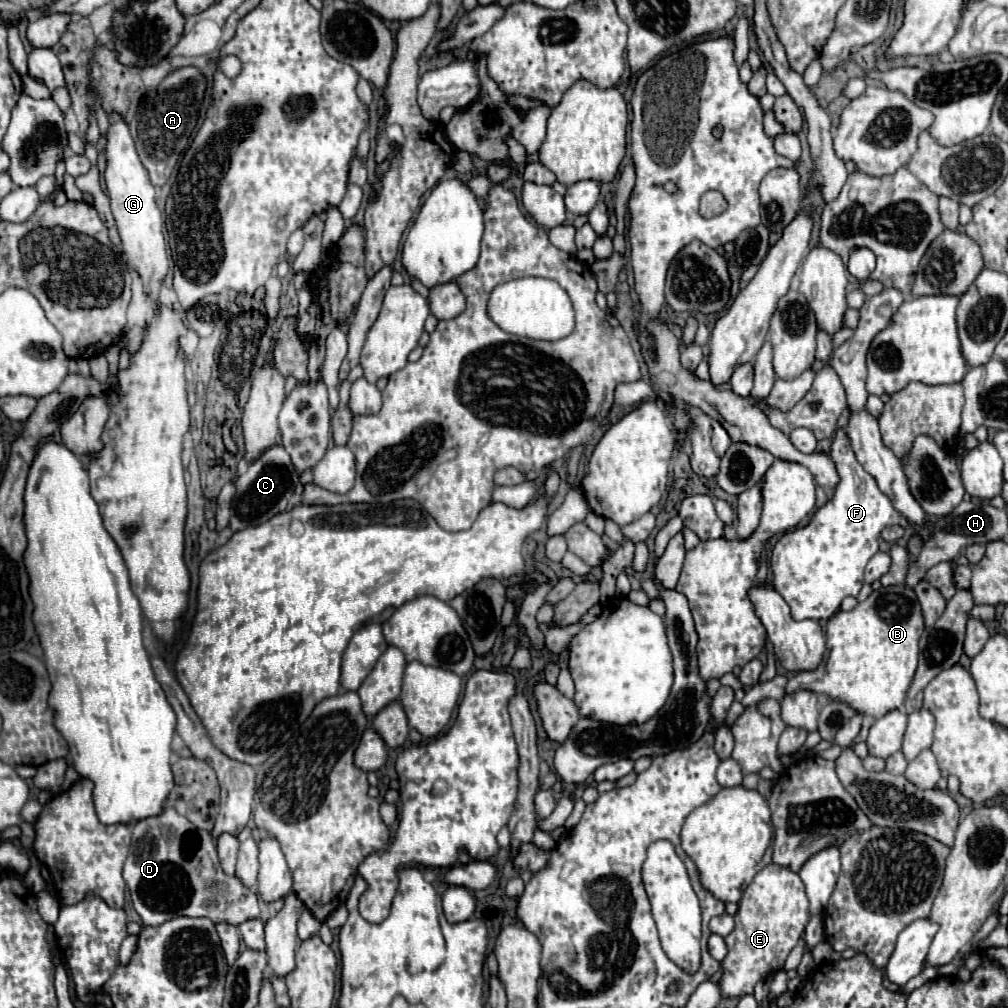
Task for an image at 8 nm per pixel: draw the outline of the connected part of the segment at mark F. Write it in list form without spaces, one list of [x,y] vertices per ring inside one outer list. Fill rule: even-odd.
[[[837,428],[829,456],[839,474],[839,484],[831,498],[813,514],[807,526],[785,532],[773,546],[771,570],[773,588],[791,608],[793,620],[827,620],[845,596],[857,596],[863,586],[863,570],[879,550],[881,530],[887,526],[907,526],[907,518],[893,508],[875,478],[857,462],[845,428]]]

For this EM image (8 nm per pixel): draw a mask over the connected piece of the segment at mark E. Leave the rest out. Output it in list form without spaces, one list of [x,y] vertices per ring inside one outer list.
[[[769,864],[765,866],[747,886],[739,900],[739,910],[735,912],[735,928],[725,936],[727,956],[721,962],[723,976],[719,980],[719,990],[723,998],[739,998],[753,994],[753,986],[769,978],[773,972],[781,970],[789,952],[797,946],[811,914],[809,900],[801,878],[789,868]]]

